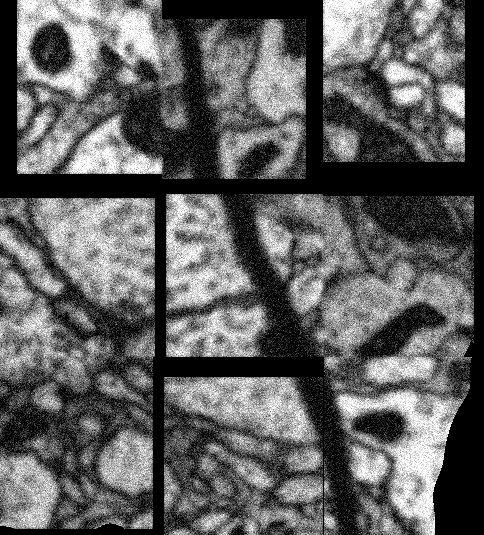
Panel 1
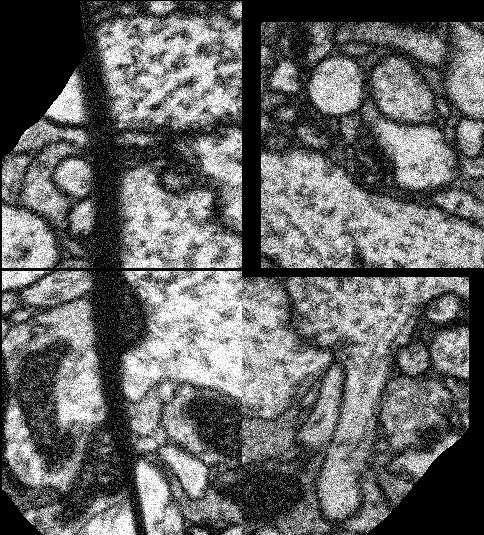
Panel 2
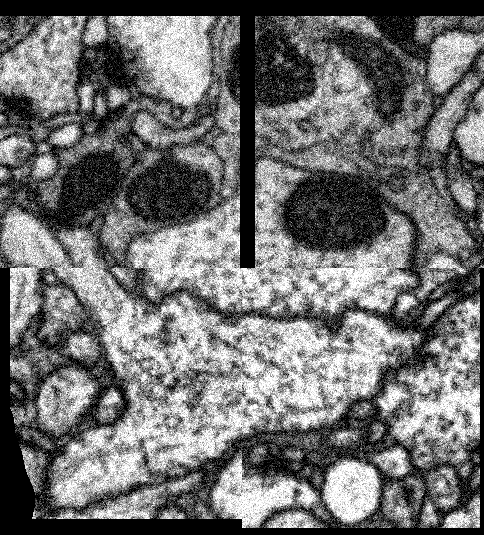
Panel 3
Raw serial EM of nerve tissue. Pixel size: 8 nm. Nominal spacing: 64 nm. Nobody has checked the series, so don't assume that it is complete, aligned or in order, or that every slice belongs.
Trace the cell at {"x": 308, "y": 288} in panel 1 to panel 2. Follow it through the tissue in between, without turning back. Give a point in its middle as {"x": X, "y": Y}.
{"x": 315, "y": 432}

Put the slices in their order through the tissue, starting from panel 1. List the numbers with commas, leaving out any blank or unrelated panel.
1, 2, 3

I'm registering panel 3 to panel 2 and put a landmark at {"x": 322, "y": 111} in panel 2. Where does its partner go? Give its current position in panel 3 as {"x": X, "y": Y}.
{"x": 343, "y": 464}

